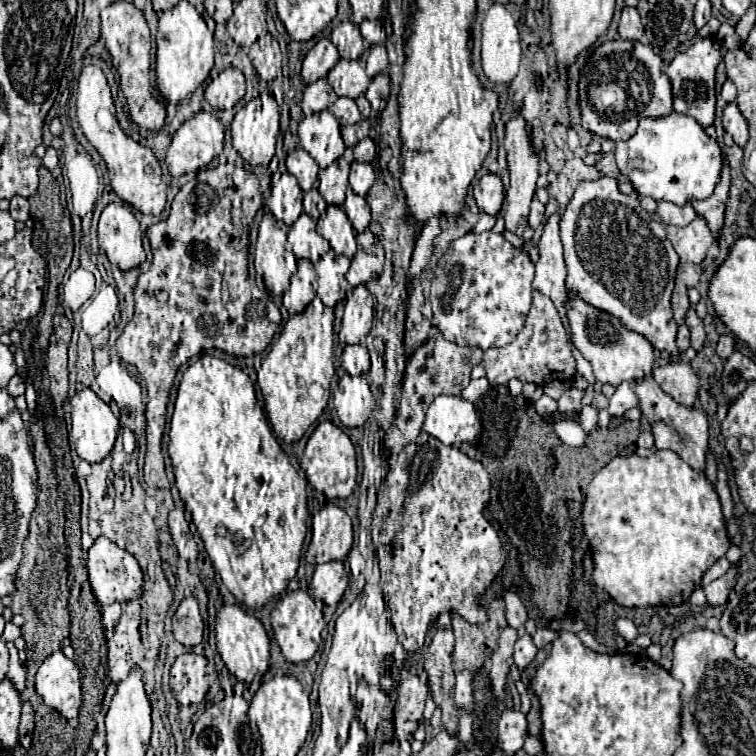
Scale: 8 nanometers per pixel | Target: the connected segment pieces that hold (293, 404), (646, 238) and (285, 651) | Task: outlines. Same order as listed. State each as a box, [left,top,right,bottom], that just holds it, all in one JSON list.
[[257,296,333,442],[559,176,679,358],[271,590,327,664]]

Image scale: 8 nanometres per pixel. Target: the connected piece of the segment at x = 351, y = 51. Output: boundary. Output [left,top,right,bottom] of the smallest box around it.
[331,22,365,60]

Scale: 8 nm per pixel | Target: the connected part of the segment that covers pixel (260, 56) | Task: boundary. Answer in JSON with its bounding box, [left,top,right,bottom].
[249,32,281,82]

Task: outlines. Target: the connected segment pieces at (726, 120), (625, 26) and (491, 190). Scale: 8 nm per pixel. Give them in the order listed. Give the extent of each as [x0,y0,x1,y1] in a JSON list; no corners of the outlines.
[[723,104,749,148],[619,8,643,40],[473,174,503,216]]

